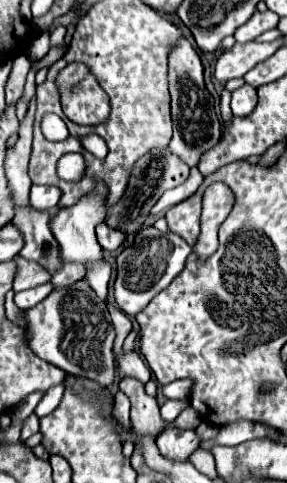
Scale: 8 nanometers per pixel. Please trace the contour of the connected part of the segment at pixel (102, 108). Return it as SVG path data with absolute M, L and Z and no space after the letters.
M72 62L57 76L60 104L64 114L76 124L100 124L108 118L108 96L100 90L86 64Z

